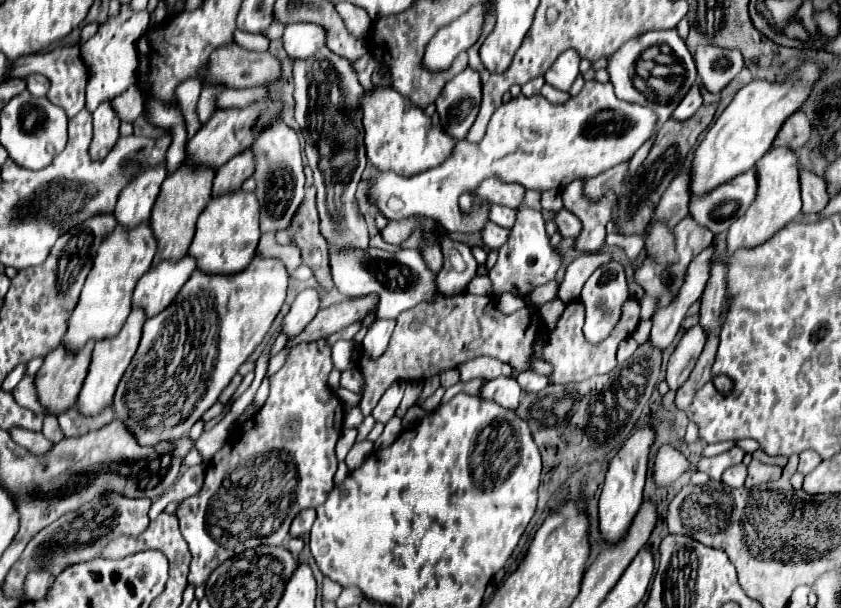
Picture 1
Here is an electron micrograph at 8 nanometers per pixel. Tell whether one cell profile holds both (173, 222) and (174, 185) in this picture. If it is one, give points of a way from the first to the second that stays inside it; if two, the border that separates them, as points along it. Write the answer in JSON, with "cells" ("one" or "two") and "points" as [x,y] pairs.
{"cells":"one","points":[[168,205]]}

